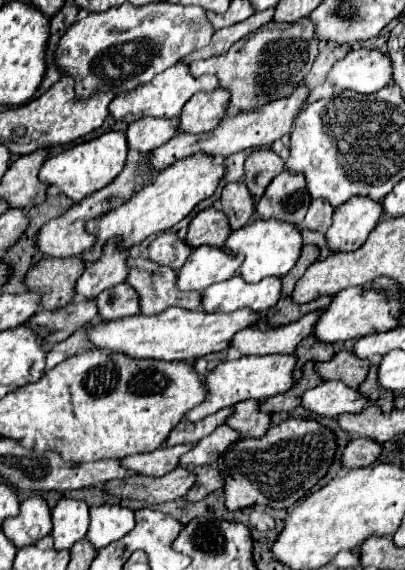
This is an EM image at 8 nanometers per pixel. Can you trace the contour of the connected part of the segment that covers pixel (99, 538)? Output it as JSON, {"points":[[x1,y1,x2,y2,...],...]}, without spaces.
{"points":[[115,504,93,506,89,510,91,522,87,538,99,550,115,540,121,540,135,526,135,512]]}

